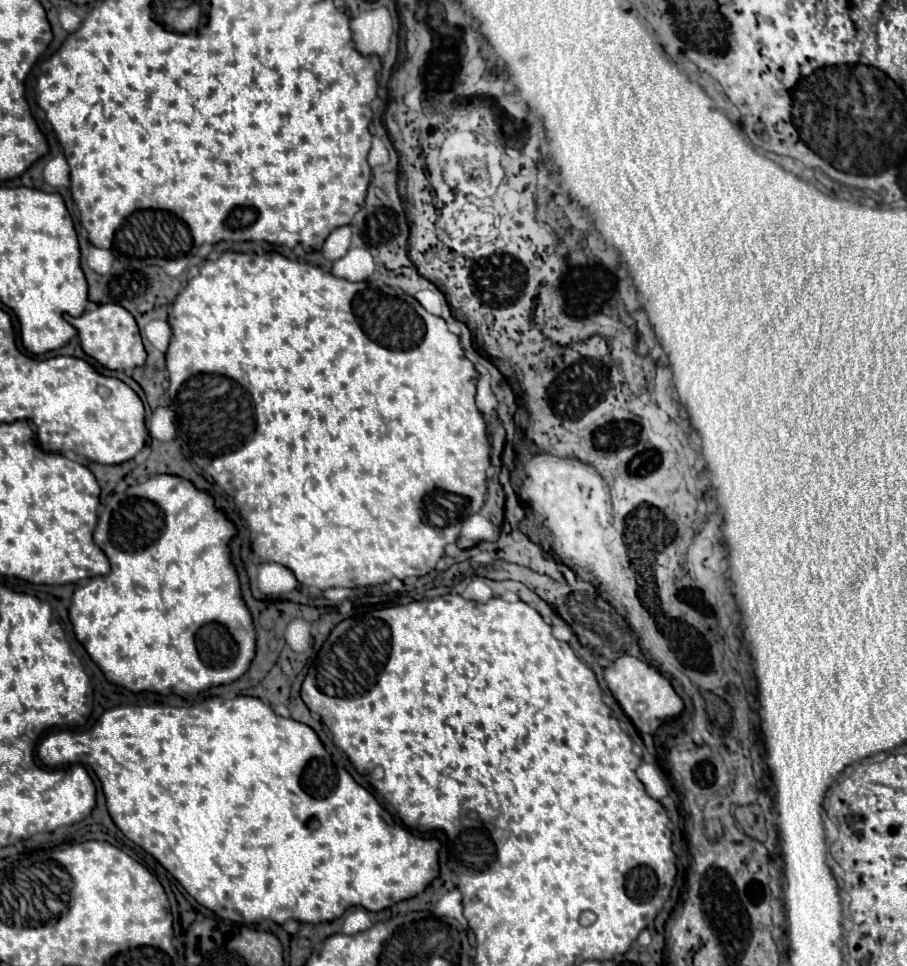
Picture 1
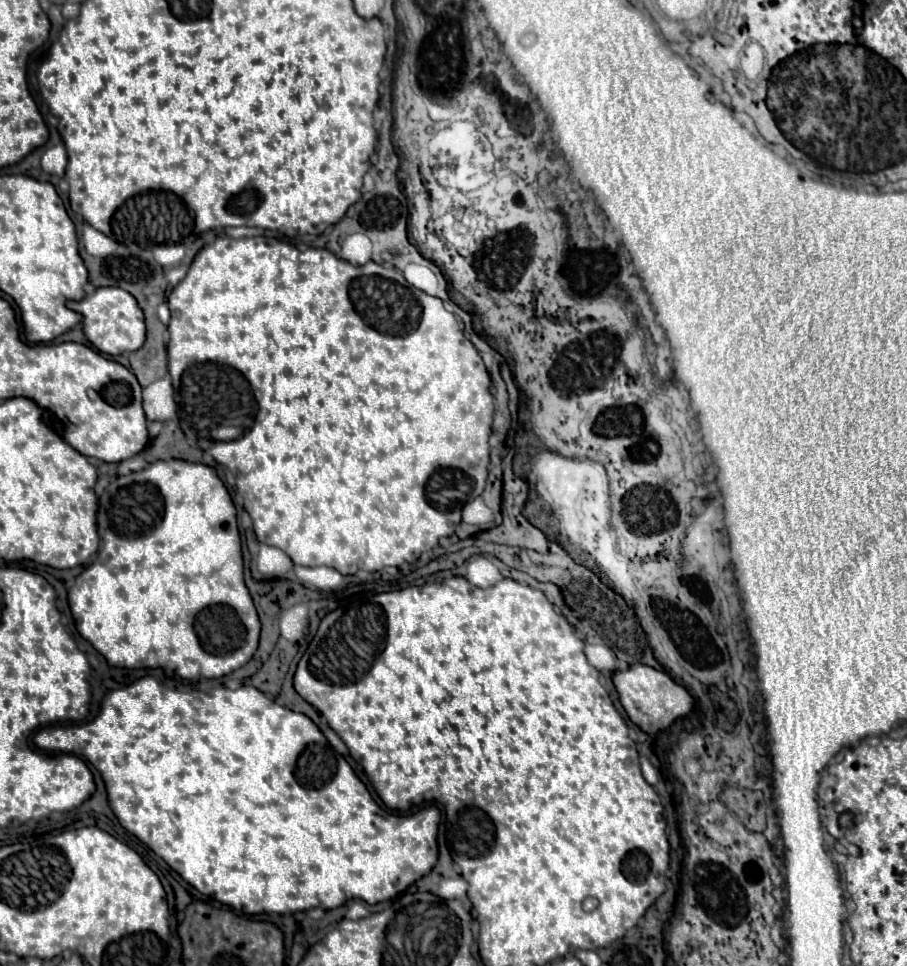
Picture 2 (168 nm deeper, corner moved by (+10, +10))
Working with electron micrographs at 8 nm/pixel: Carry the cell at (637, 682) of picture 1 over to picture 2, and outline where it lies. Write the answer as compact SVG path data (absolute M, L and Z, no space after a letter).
M632 664L626 670L616 670L612 674L612 682L618 690L620 704L624 706L628 718L650 734L668 728L676 718L686 716L694 706L694 700L684 686L676 684L664 670L656 670L646 664Z

